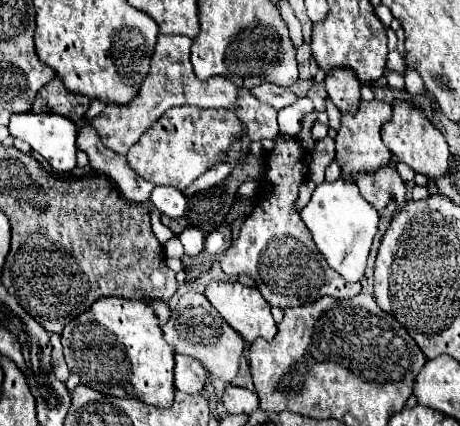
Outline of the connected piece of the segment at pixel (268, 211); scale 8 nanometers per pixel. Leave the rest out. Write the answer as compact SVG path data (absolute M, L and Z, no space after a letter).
M275 137L275 147L263 153L263 191L257 207L241 227L237 241L223 253L221 267L227 275L249 275L269 305L281 309L315 303L323 295L347 299L359 293L361 285L347 283L333 271L323 253L315 247L311 231L295 209L299 185L307 179L311 155L295 137Z

